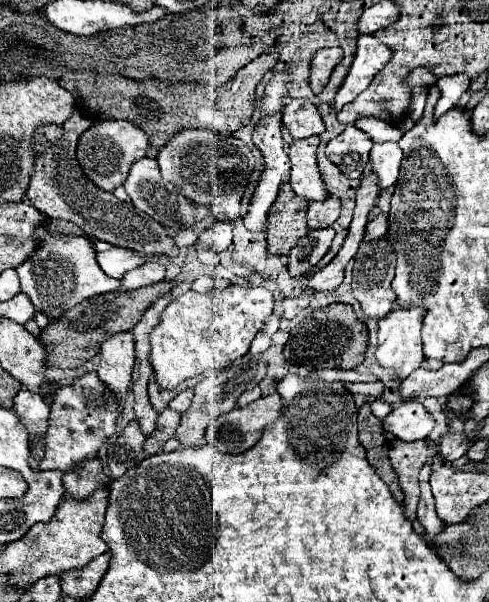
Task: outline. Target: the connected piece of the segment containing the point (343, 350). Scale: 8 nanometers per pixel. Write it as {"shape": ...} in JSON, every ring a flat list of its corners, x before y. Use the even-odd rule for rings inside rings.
{"shape":[[330,304,326,308,314,310,306,320,302,320,292,332,284,348,284,356,294,366,304,368,356,368,364,362,368,348,368,328,360,322,350,304]]}

